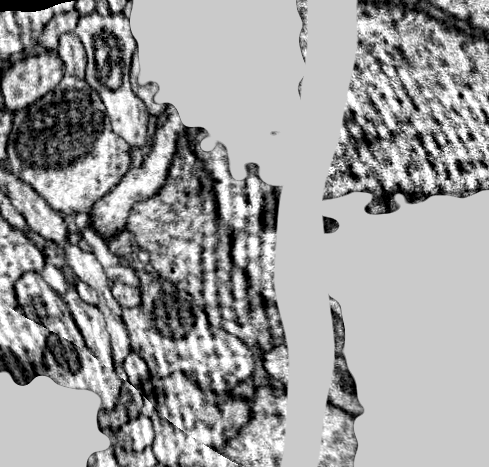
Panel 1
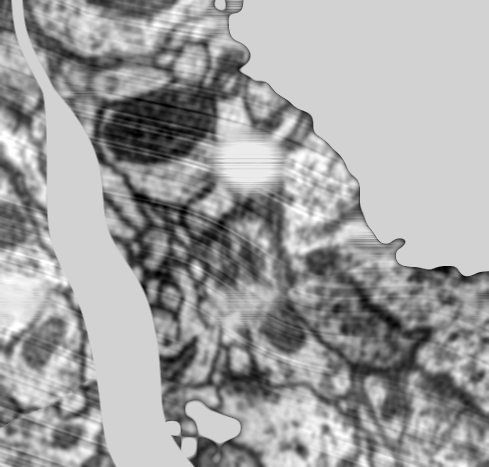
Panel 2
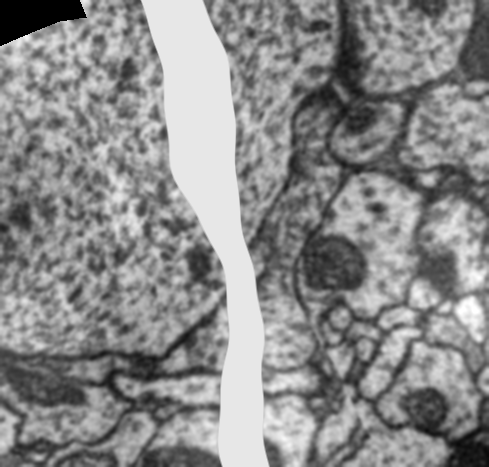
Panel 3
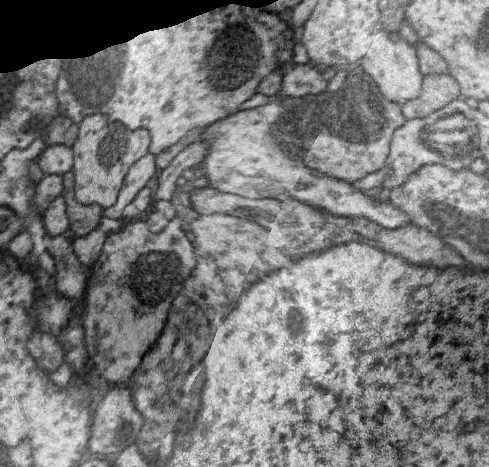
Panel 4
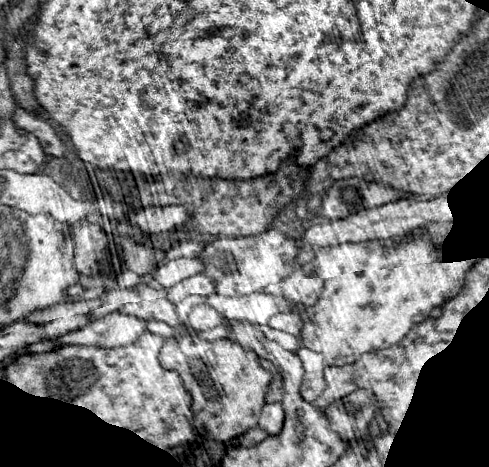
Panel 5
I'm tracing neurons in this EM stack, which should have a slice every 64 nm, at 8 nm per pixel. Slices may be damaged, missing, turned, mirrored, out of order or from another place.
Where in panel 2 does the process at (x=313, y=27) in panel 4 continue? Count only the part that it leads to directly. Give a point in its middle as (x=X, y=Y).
(x=17, y=75)

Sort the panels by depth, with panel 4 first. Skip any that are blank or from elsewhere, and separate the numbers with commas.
4, 3, 1, 2, 5

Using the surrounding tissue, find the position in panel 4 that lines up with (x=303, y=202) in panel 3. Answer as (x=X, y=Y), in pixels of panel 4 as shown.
(x=178, y=346)

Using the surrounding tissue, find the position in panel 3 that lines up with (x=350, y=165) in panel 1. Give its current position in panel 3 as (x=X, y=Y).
(x=141, y=258)

